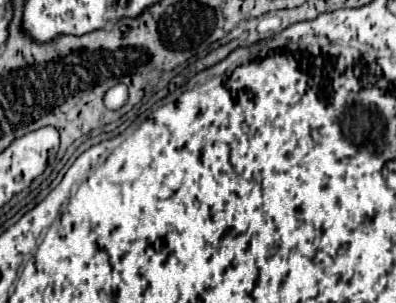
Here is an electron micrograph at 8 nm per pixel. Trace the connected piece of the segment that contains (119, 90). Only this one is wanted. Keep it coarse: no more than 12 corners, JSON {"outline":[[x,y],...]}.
{"outline":[[117,83],[105,93],[105,105],[119,109],[127,101],[127,85]]}

